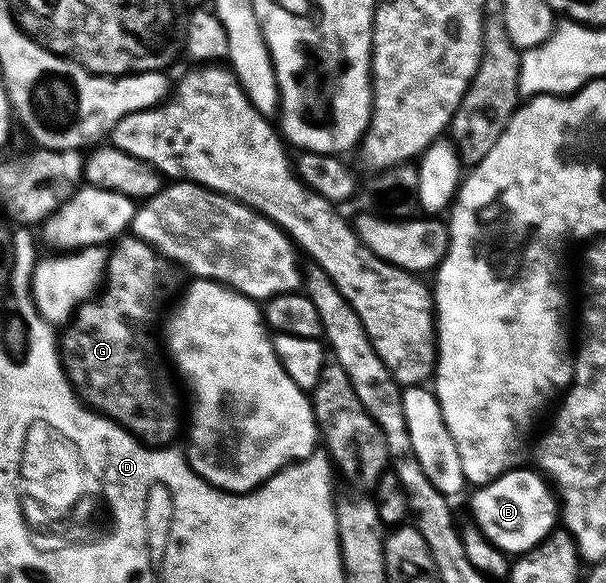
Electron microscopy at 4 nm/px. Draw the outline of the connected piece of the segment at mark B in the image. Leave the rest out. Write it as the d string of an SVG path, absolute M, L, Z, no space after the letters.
M510 468L478 486L471 497L474 526L508 555L533 550L557 527L557 495L552 484L538 470L517 468Z

